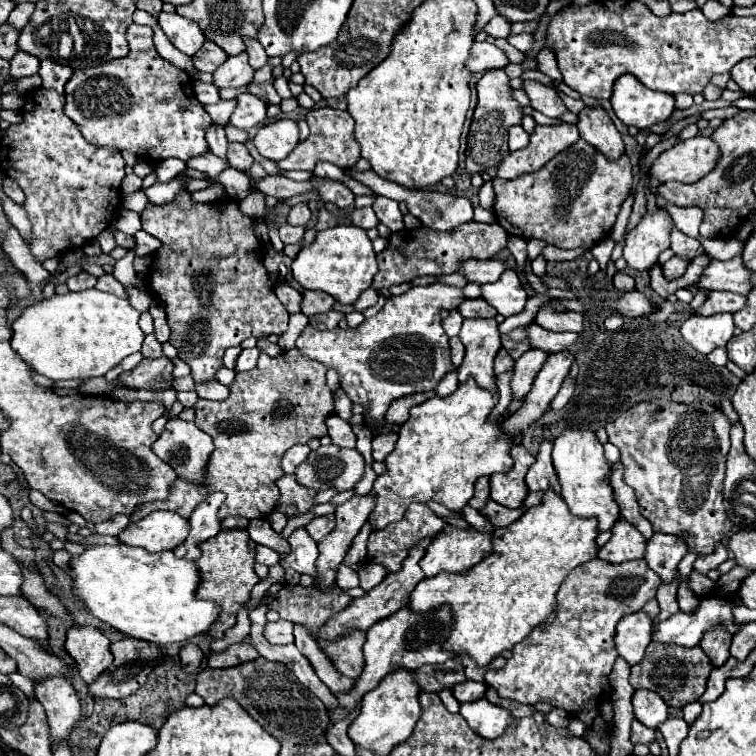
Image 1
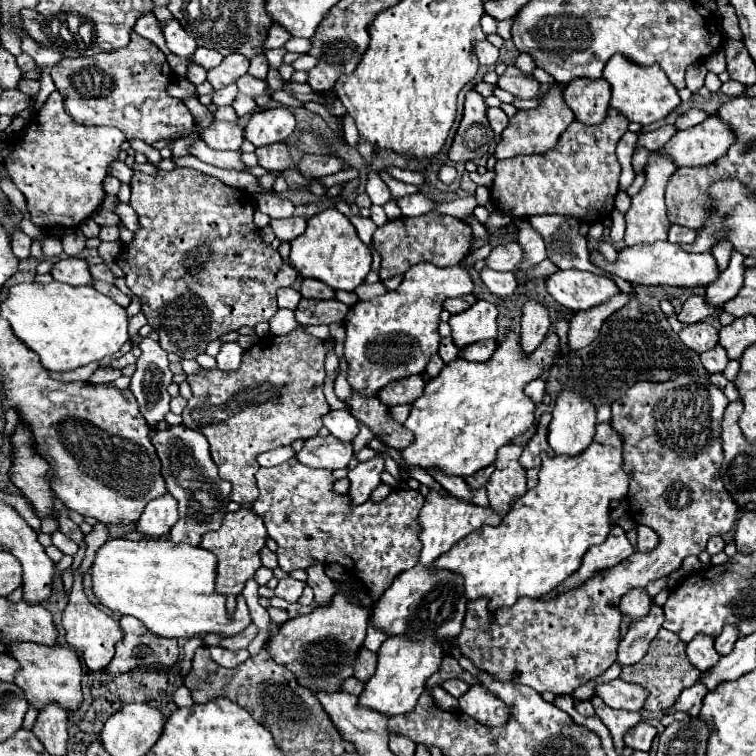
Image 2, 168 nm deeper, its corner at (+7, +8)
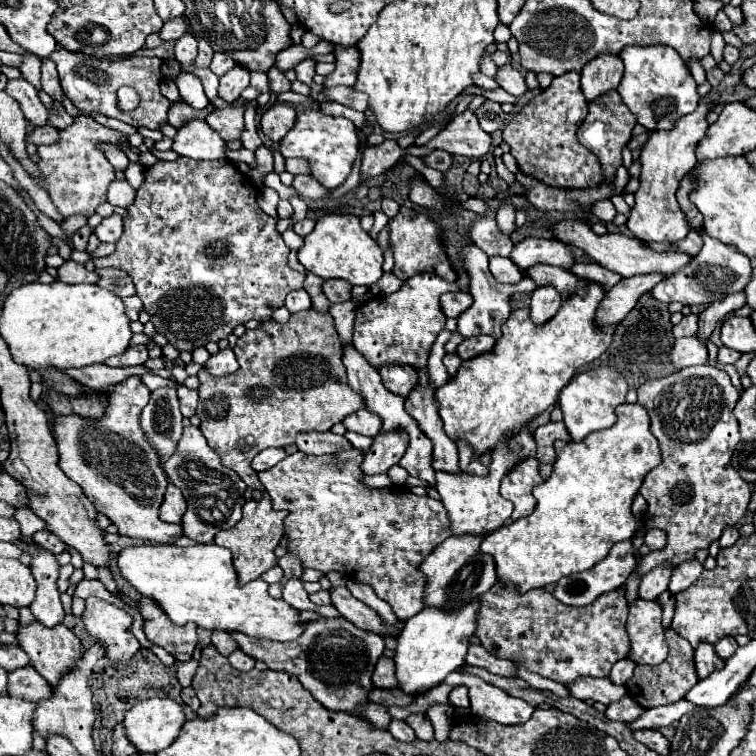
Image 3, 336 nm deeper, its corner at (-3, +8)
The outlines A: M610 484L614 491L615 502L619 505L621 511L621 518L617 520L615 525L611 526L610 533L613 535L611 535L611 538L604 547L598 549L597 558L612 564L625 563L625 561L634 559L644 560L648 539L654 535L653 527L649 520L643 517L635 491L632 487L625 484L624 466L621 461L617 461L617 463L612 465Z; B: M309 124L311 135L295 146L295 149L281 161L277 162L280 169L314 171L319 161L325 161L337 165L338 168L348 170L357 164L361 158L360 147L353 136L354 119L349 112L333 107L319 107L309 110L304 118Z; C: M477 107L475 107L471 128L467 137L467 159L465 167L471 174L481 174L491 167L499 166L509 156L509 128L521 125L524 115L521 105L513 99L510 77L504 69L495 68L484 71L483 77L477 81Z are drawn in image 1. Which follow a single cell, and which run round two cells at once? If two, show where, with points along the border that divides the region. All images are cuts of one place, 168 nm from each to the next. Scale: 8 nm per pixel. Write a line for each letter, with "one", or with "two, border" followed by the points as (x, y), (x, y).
A: two, border (621, 518), (628, 520), (647, 540)
B: one
C: one

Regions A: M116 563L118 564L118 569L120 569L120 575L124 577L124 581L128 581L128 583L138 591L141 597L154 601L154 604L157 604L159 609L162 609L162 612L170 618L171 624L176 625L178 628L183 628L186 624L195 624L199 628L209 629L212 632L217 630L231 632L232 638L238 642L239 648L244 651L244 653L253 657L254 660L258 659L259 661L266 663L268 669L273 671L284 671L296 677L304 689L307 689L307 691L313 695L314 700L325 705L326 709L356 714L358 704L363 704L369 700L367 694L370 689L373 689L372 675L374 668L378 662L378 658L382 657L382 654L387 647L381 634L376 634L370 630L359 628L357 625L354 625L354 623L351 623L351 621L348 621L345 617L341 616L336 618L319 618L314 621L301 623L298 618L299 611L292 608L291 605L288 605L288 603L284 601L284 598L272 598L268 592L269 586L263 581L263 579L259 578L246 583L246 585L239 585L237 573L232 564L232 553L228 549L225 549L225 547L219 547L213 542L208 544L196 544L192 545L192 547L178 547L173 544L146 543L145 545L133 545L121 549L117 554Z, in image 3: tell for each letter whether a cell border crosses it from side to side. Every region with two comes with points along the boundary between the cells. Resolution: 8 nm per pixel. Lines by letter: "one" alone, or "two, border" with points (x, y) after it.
A: two, border (303, 623), (302, 631), (298, 636), (288, 641), (258, 638), (241, 631), (231, 632)

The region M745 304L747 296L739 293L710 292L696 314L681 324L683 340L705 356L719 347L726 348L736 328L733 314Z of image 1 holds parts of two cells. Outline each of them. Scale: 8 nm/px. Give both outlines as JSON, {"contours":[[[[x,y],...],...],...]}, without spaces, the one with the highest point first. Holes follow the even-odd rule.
{"contours":[[[[710,292],[704,305],[696,310],[699,316],[715,316],[716,313],[735,314],[747,304],[747,296],[733,292]]],[[[716,313],[715,316],[693,314],[681,324],[680,332],[687,344],[707,356],[719,347],[726,348],[734,337],[735,328],[732,313]]]]}

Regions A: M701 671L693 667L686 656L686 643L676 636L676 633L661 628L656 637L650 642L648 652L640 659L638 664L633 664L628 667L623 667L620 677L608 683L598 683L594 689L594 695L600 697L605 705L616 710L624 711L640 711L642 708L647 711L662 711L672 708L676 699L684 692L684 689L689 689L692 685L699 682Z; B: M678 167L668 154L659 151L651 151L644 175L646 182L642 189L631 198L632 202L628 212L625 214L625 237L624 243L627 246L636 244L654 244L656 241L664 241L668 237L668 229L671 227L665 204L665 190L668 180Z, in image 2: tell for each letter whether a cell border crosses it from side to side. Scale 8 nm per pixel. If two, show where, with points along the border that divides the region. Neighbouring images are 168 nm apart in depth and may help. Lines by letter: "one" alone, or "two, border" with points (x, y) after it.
A: two, border (618, 678), (639, 684), (647, 691), (643, 707)
B: one

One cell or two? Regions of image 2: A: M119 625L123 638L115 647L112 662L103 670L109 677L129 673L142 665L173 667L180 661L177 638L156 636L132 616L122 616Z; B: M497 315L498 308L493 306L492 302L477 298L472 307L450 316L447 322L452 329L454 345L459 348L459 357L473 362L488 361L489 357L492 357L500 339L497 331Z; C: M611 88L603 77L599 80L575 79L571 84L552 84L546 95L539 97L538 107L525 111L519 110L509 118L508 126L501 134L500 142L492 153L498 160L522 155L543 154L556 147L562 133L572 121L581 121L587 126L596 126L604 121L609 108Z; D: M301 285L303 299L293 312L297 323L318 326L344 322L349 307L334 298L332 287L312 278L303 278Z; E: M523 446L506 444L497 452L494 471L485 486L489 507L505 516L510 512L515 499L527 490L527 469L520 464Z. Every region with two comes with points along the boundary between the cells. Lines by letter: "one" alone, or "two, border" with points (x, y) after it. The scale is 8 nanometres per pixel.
A: one
B: two, border (497, 340), (494, 338), (477, 340), (459, 349)
C: two, border (564, 85), (562, 92), (563, 100), (573, 112), (575, 119)
D: two, border (303, 298), (319, 298), (334, 299)
E: one

